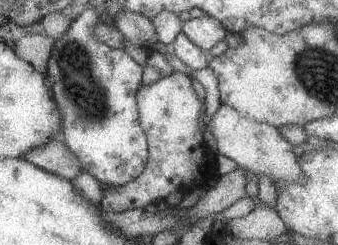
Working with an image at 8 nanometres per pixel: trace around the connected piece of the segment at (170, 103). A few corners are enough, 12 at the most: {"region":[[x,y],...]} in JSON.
{"region":[[173,70],[136,93],[148,164],[103,185],[105,212],[144,209],[218,176],[204,103]]}

